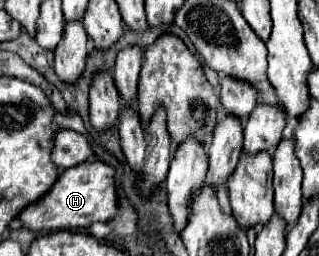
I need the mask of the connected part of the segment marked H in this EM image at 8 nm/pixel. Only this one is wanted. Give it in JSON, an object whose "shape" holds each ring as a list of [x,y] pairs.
{"shape":[[[98,159],[66,169],[58,177],[58,183],[54,183],[52,193],[44,195],[44,199],[30,205],[20,215],[20,219],[24,221],[24,227],[28,227],[32,231],[46,231],[48,233],[48,231],[90,227],[96,221],[114,219],[118,213],[118,193],[116,193],[114,175],[116,175],[114,167],[110,167]]]}

